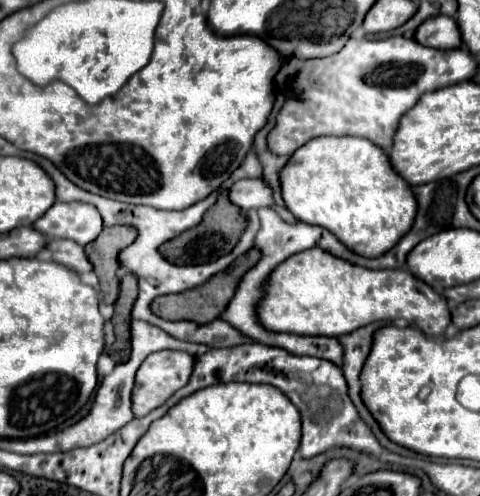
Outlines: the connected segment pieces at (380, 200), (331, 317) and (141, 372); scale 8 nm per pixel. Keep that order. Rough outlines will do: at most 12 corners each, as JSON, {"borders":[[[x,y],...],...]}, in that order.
{"borders":[[[320,136],[280,170],[296,220],[364,258],[416,216],[366,138]],[[322,248],[264,286],[266,330],[336,338],[408,320],[450,324],[408,270],[366,270]],[[150,354],[132,388],[134,418],[186,386],[194,358]]]}

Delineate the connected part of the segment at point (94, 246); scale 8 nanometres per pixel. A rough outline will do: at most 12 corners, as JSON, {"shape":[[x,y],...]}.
{"shape":[[132,226],[104,228],[84,248],[106,304],[118,298],[118,252],[130,246]]}

